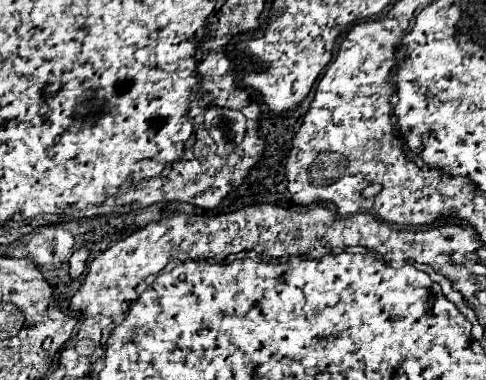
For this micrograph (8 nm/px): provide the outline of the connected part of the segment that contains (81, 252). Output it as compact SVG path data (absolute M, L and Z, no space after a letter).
M77 249L77 251L73 253L73 257L71 257L71 269L69 269L69 273L71 273L73 279L77 279L77 277L83 275L87 257L89 257L89 249Z

